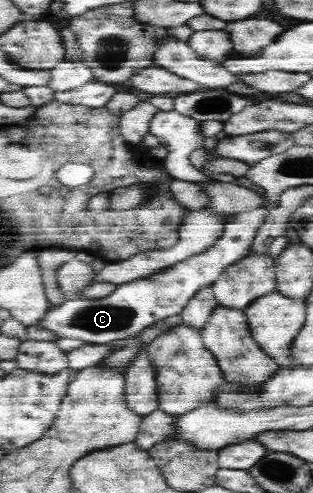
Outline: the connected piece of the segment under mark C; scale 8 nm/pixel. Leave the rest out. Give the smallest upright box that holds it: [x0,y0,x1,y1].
[41,211,264,344]

